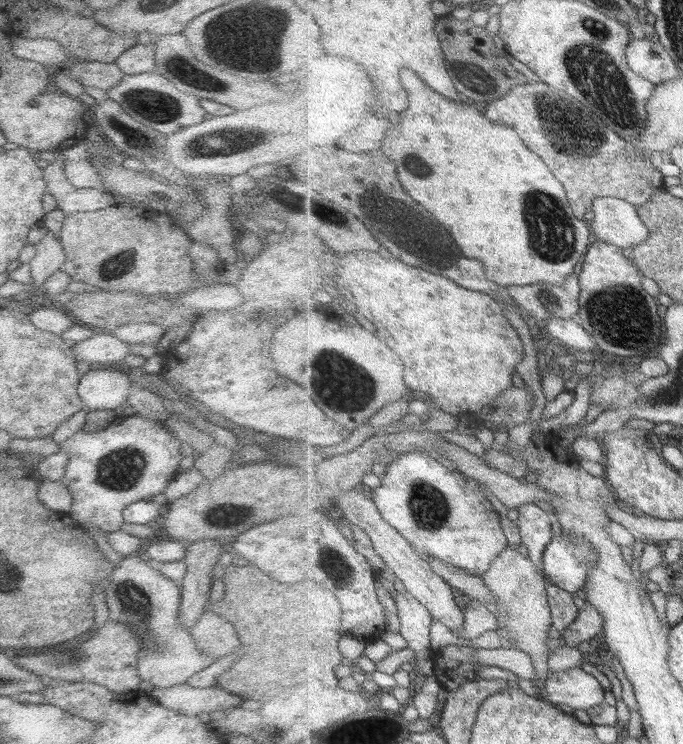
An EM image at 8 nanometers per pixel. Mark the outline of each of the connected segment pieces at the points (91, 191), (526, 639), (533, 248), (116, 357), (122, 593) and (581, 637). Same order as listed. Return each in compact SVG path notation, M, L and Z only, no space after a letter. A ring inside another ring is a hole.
M66 151L49 163L42 164L41 173L45 179L45 192L53 196L56 208L63 214L70 215L74 212L93 212L109 206L105 193L100 188L75 188L64 178L63 166Z
M507 546L491 565L491 568L483 575L483 580L488 588L497 596L499 605L495 609L495 616L499 622L499 628L511 632L511 640L515 640L516 649L521 649L533 658L537 675L533 677L526 687L543 702L549 702L545 692L545 682L551 673L549 670L549 630L553 624L550 600L548 599L547 585L549 580L539 572L539 568L530 560L528 555L523 556L520 551Z
M405 70L403 72L403 84L411 96L411 108L407 108L407 112L401 114L401 122L393 124L393 130L389 132L387 140L383 142L383 153L391 160L397 163L397 175L399 175L399 181L403 183L405 190L417 200L421 202L431 214L435 214L437 218L443 222L443 227L451 230L452 236L455 236L455 241L462 249L462 253L467 258L475 258L475 260L481 260L481 263L485 266L486 278L499 284L502 288L506 289L509 286L528 286L538 283L548 283L554 286L562 286L572 275L575 266L581 262L583 256L587 254L590 245L593 243L593 234L591 228L585 219L580 219L573 214L573 208L569 204L569 198L565 194L565 188L563 184L551 174L549 166L539 158L539 154L531 152L531 149L527 147L525 141L521 138L521 135L511 126L503 122L495 122L486 115L483 116L484 111L481 106L475 110L473 106L465 106L465 104L457 104L457 102L449 102L445 96L437 94L435 90L431 90L415 72L409 72Z
M95 331L94 335L83 342L77 342L75 348L73 349L74 357L77 360L83 360L88 362L88 364L93 364L93 362L103 364L110 362L122 363L122 359L130 353L130 345L118 340L111 332L98 332Z
M141 556L123 558L112 566L103 594L109 608L107 620L125 624L141 644L139 651L143 653L139 655L136 666L140 680L153 684L153 688L165 688L185 682L191 674L207 668L213 658L201 654L189 632L179 624L179 620L175 620L181 598L179 588L149 566L153 564Z
M587 602L585 609L580 611L575 622L562 633L565 639L565 647L577 647L579 642L591 640L593 636L597 636L603 630L603 622L605 617L603 613L595 607L595 605Z

